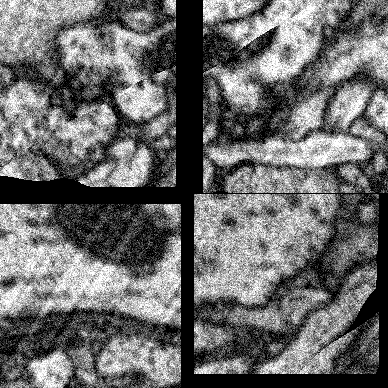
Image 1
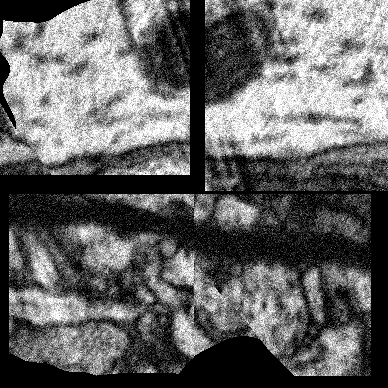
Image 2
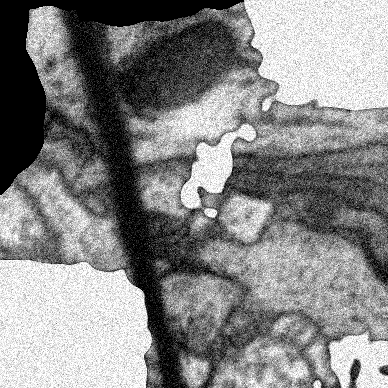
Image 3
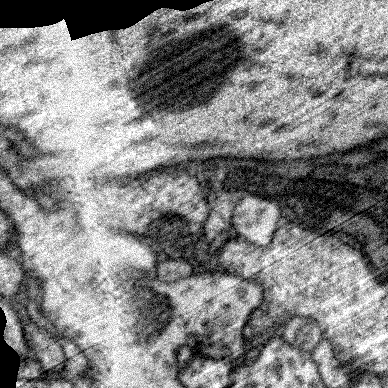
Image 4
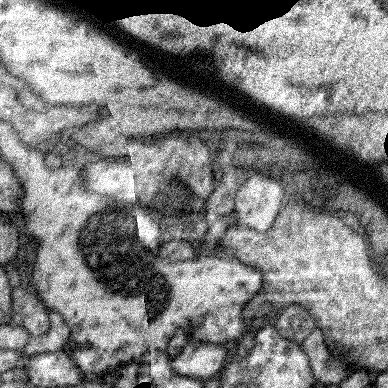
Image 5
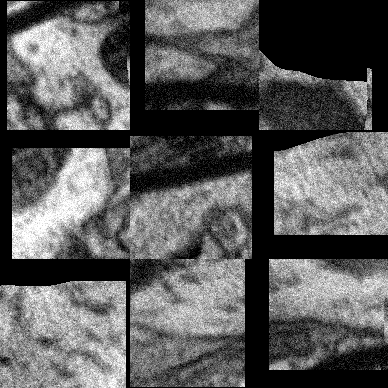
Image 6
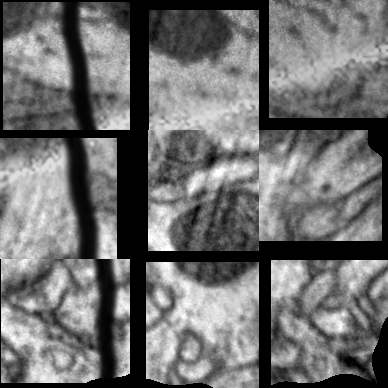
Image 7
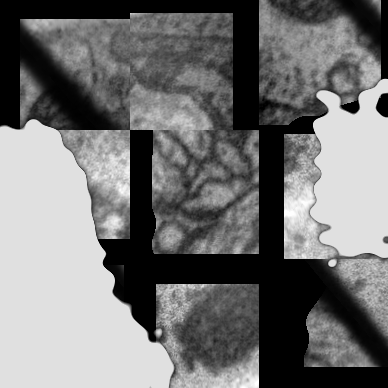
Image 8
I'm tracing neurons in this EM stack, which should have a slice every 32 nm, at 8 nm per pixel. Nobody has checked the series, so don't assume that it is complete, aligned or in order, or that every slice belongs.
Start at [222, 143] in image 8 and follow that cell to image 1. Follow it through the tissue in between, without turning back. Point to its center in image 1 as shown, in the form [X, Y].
[310, 116]

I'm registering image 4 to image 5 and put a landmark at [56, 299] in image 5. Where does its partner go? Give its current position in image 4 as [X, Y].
[67, 331]

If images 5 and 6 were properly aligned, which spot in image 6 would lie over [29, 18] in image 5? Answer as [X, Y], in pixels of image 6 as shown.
[103, 363]

